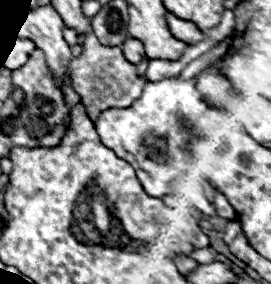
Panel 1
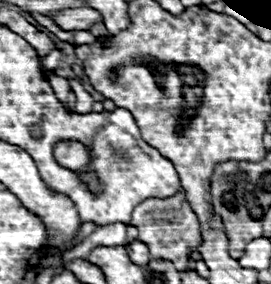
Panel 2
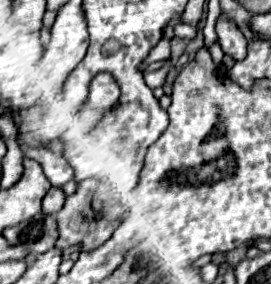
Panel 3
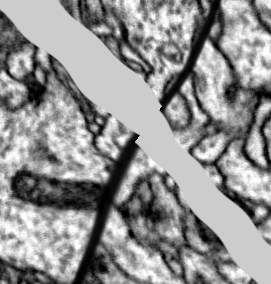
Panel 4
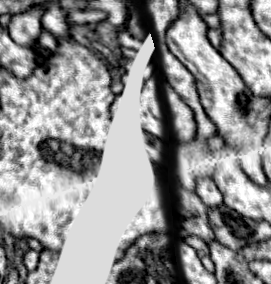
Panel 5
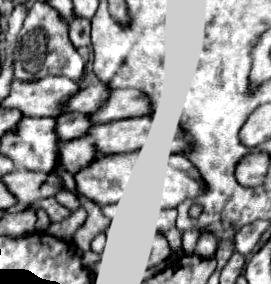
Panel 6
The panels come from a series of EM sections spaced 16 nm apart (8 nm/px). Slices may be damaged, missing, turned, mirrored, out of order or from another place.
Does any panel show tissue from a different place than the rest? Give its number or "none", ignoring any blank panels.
6

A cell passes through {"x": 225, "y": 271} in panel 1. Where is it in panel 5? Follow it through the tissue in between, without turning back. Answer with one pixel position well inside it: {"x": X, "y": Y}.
{"x": 22, "y": 30}

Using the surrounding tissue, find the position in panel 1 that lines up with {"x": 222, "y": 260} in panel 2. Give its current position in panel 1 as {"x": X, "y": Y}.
{"x": 50, "y": 46}

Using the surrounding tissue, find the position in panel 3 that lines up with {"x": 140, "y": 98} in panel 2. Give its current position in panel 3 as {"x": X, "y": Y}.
{"x": 185, "y": 127}

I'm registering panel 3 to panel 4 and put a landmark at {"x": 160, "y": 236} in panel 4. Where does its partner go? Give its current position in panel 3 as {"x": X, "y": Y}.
{"x": 82, "y": 238}

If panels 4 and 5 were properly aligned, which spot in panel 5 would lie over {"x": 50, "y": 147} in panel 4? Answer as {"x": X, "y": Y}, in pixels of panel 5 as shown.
{"x": 69, "y": 113}

